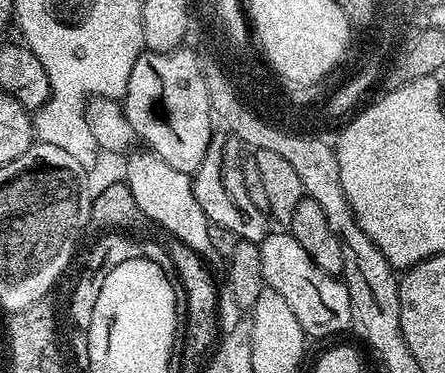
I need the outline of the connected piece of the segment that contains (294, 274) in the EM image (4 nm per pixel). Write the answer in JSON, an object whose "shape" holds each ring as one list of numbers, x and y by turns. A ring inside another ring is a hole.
{"shape":[[277,230,268,234,266,239,259,244,263,257,265,285,279,293,287,304,291,305,291,310,295,313,295,318,299,321,306,336,313,338,314,335,317,339,325,339,328,335,337,335,348,327,352,328,354,322,351,313,351,297,344,282,338,276,329,275,323,269,319,269,319,265,315,265,315,261,307,257,307,249,303,249,303,245,299,245,299,241,295,241,295,237,288,230]]}

